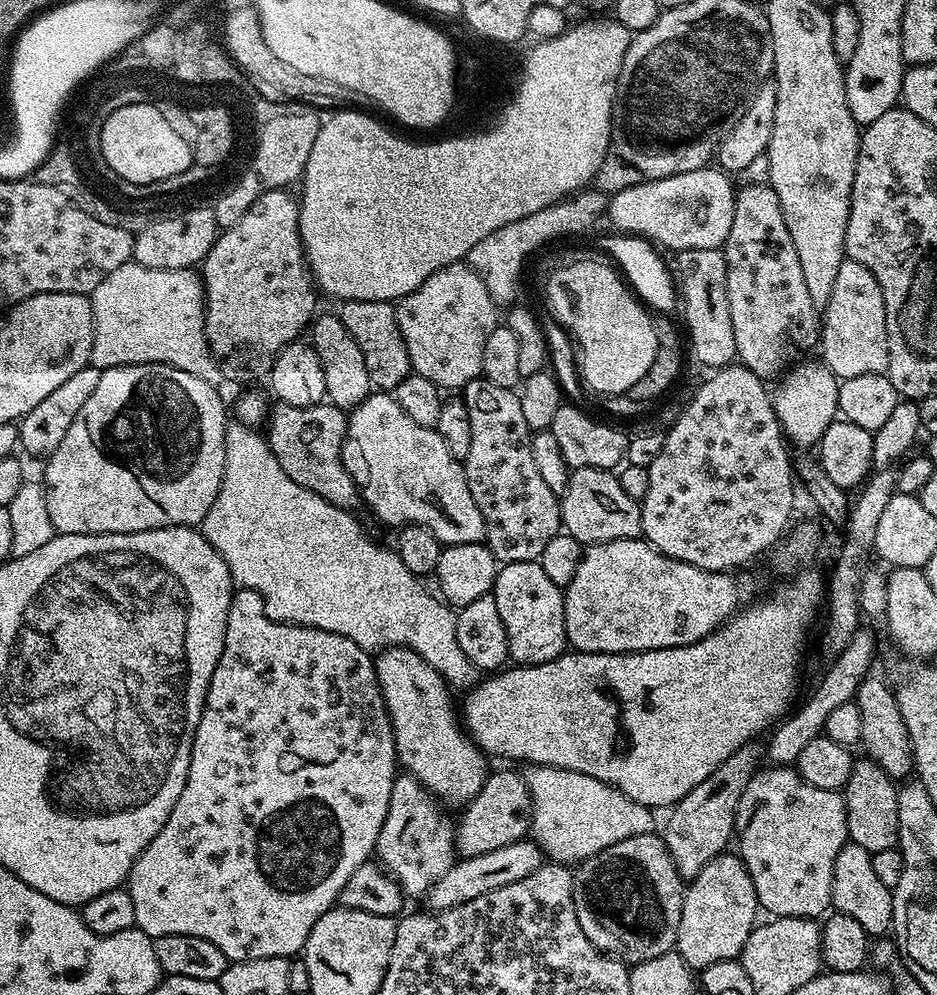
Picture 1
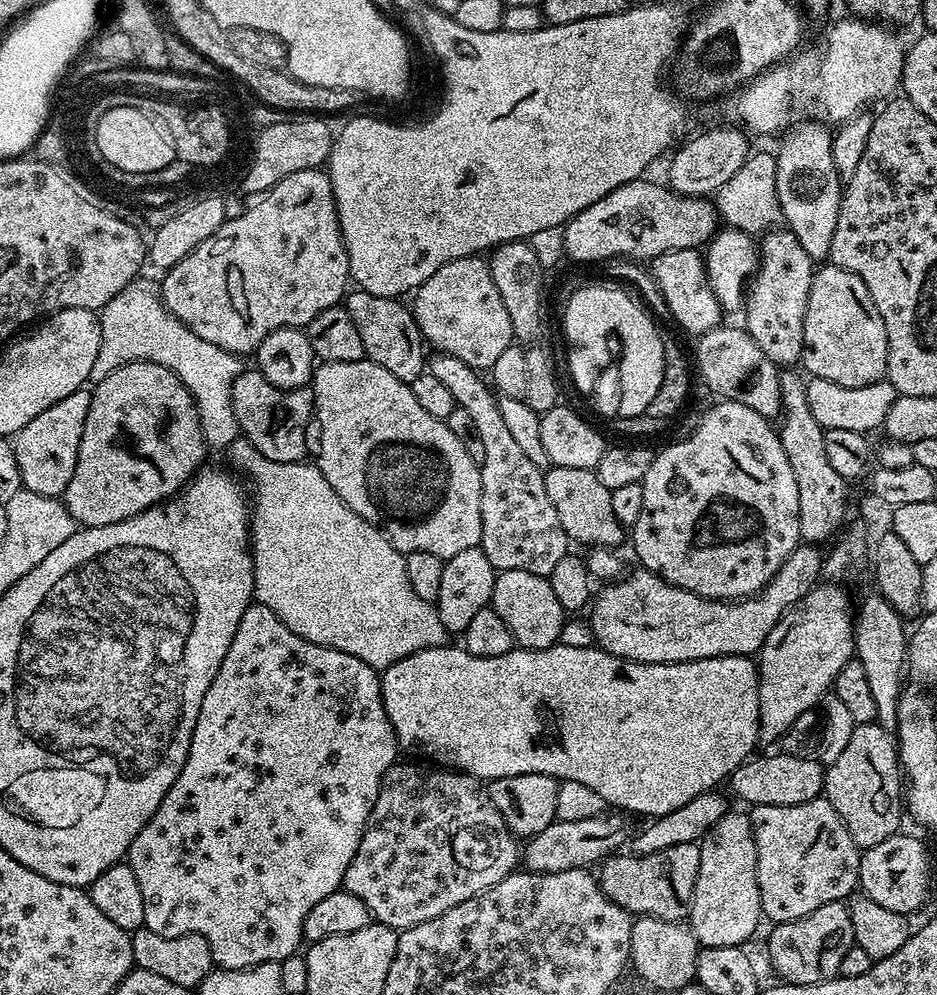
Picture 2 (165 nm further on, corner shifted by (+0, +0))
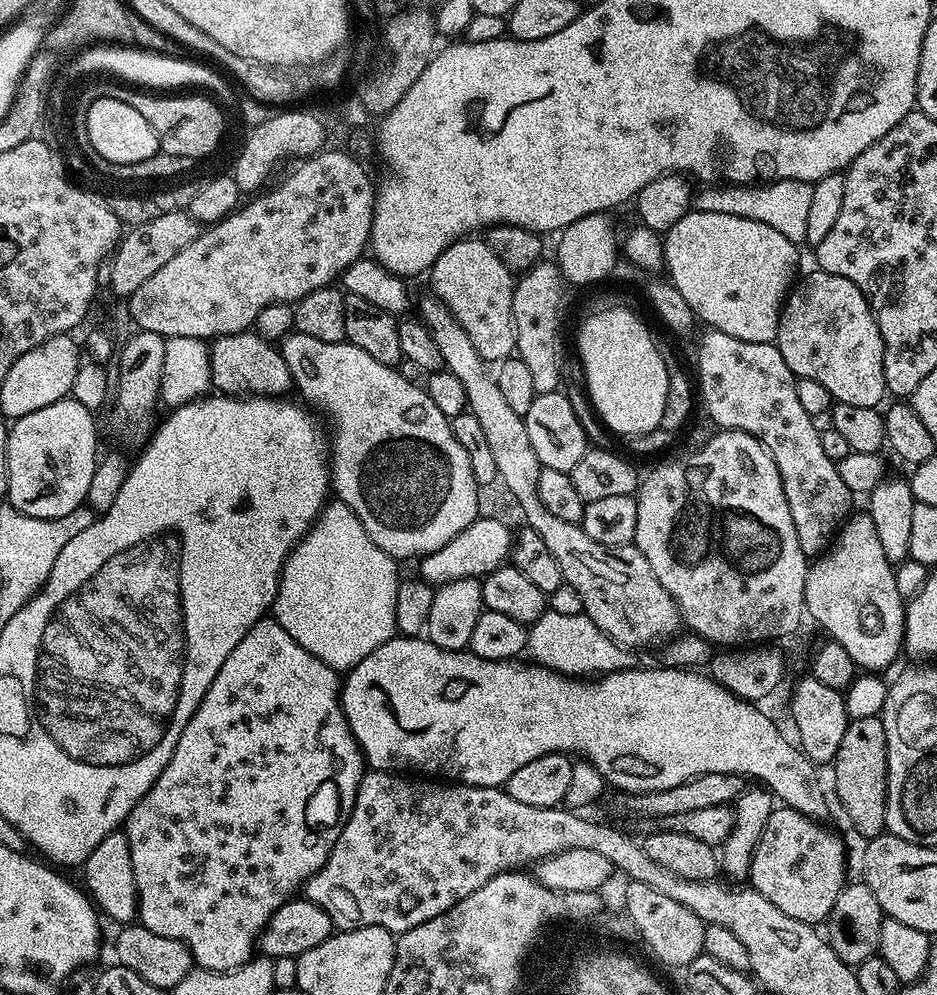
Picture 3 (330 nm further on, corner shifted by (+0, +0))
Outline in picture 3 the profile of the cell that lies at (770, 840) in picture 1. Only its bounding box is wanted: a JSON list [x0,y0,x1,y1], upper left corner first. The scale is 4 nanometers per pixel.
[751,807,844,926]

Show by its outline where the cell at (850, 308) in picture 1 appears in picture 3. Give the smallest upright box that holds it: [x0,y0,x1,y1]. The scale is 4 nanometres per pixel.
[774,270,886,408]

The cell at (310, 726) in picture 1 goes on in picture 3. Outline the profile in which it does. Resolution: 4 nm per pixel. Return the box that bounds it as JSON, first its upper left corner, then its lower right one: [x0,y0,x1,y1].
[122,618,365,972]

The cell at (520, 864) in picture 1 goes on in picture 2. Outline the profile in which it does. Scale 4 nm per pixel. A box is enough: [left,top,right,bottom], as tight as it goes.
[522,814,630,872]

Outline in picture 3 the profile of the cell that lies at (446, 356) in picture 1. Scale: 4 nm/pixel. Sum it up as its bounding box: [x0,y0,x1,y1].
[431,238,516,362]

